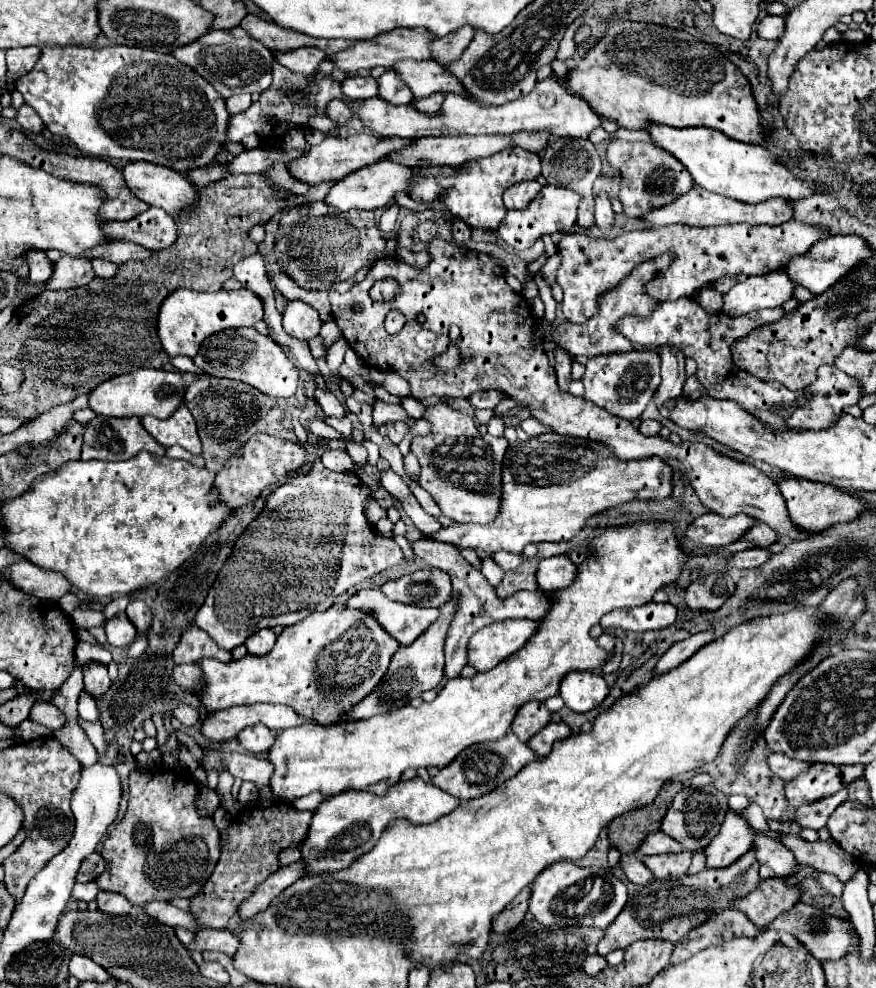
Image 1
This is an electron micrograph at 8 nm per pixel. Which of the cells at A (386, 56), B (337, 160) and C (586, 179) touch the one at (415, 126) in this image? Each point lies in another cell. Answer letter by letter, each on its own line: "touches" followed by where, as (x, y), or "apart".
A: apart
B: touches (390, 136)
C: touches (570, 137)

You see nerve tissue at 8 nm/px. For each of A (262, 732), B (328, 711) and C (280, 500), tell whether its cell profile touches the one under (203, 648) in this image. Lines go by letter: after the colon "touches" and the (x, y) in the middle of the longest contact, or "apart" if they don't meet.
A: apart
B: touches (215, 658)
C: touches (211, 638)

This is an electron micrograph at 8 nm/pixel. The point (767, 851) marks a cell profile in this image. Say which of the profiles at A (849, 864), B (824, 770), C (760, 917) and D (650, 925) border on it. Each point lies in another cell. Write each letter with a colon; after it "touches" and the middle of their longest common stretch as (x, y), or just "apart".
A: touches (791, 851)
B: apart
C: touches (774, 878)
D: touches (758, 862)

